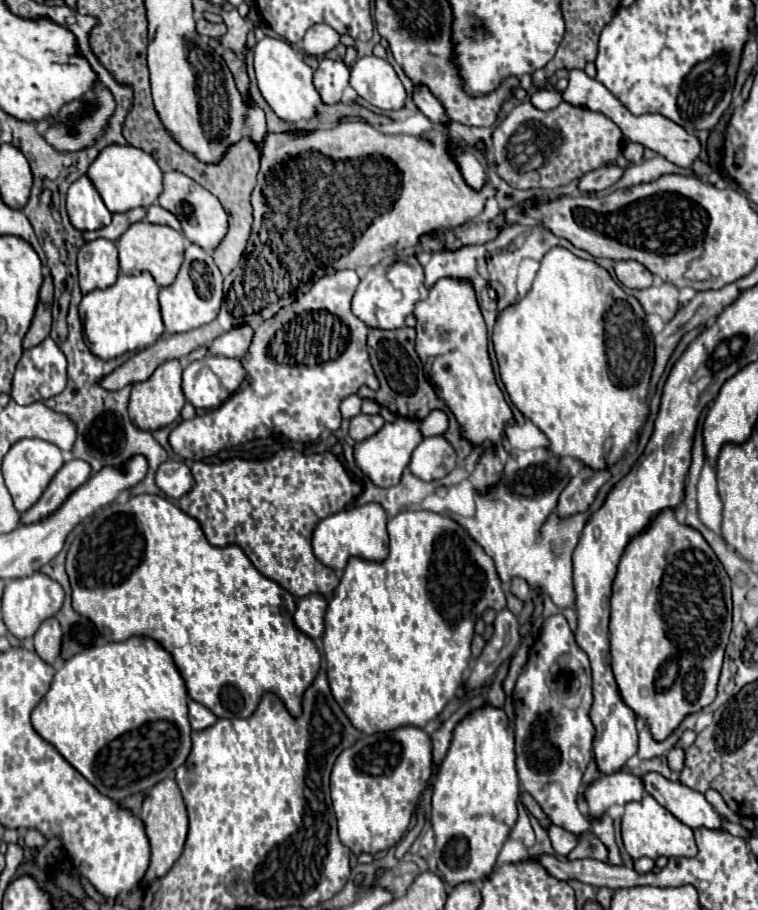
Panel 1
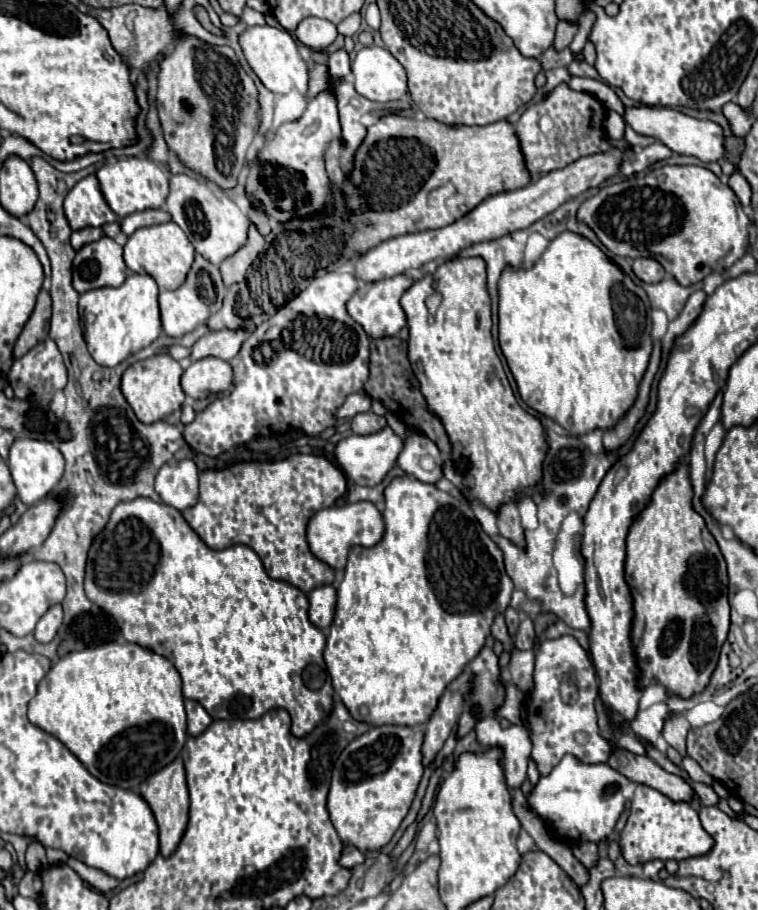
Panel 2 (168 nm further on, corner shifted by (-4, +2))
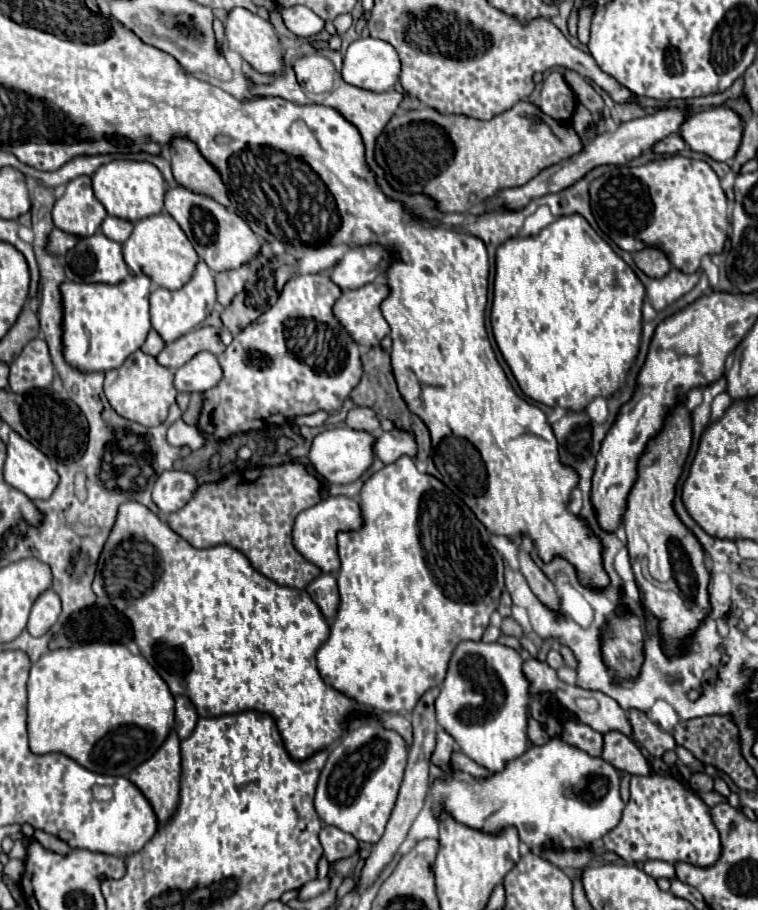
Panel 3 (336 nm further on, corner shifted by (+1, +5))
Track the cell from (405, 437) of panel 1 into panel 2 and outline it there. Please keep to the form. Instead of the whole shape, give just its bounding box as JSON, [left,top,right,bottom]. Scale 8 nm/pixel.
[335,427,403,487]

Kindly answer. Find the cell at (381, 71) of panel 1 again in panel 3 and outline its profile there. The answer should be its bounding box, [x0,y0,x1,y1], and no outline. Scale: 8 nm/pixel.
[342,38,400,92]

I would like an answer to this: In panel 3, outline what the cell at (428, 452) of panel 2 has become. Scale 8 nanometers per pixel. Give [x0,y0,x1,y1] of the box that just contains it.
[372,428,416,464]

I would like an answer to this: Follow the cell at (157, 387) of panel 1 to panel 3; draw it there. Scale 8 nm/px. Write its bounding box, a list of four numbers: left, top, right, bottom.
[104,350,176,428]

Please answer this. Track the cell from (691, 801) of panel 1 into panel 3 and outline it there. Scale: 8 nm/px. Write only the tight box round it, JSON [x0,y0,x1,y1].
[602,732,650,774]

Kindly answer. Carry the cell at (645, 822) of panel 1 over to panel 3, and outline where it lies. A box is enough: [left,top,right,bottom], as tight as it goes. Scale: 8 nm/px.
[604,772,722,868]

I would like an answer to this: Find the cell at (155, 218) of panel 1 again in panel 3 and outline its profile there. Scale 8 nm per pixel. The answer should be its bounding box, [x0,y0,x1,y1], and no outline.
[102,216,134,242]

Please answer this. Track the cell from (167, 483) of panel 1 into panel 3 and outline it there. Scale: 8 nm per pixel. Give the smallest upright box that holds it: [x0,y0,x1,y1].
[152,470,198,514]

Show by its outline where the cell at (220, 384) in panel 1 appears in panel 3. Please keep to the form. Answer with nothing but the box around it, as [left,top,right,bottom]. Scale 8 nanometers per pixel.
[174,352,222,392]

